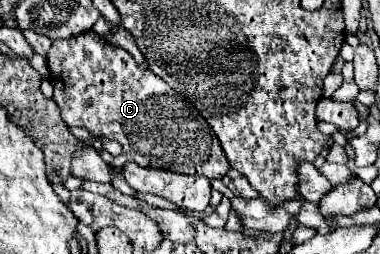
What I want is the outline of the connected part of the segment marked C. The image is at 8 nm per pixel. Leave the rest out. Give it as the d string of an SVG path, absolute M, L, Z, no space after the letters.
M94 30L76 34L74 38L66 40L52 40L52 46L46 54L46 62L50 70L50 82L54 86L54 102L62 112L62 120L68 126L84 126L94 136L116 140L122 144L124 150L118 158L110 156L104 148L100 150L100 156L110 166L120 170L124 164L136 162L148 168L160 168L180 174L200 174L208 180L222 178L230 170L230 164L226 162L226 154L222 154L216 134L204 122L200 112L190 102L186 102L186 98L174 92L162 78L152 74L148 68L138 66L126 50L108 44Z

